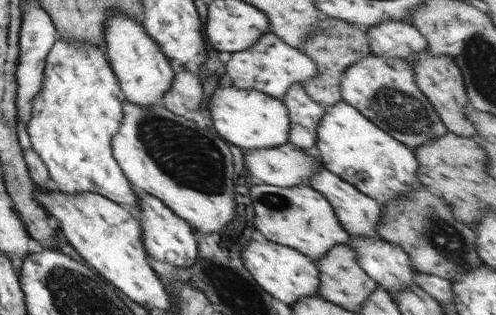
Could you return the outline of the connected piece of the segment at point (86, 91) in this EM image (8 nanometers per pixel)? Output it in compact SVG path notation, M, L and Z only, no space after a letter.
M62 38L57 39L46 56L39 91L36 99L32 101L27 132L32 144L31 148L46 164L50 177L58 185L58 189L69 194L82 192L102 194L118 202L138 219L136 190L131 188L130 182L113 156L111 141L122 121L122 103L125 96L110 67L106 52L90 42L69 42Z

